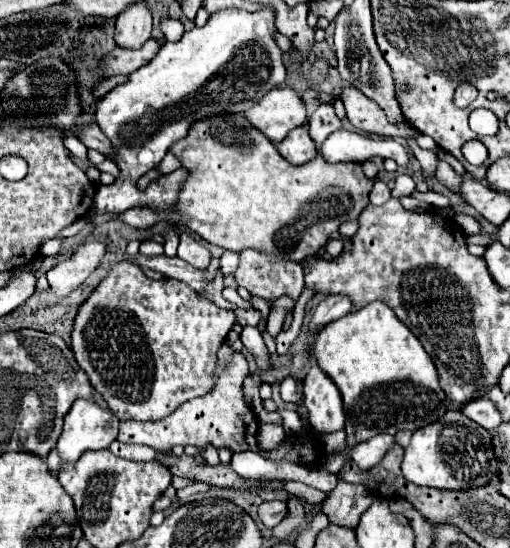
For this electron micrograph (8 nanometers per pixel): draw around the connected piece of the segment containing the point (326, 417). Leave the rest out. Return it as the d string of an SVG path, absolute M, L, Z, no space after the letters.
M314 364L302 382L304 406L308 410L310 426L320 434L330 434L344 428L346 414L342 396L332 380Z

